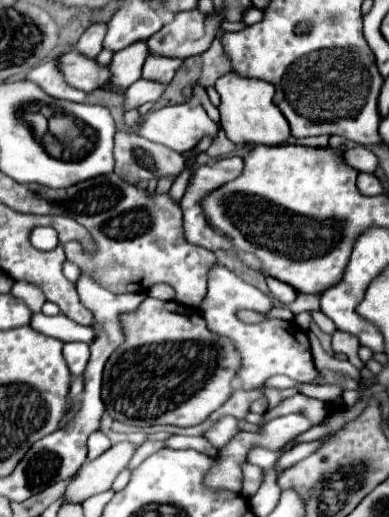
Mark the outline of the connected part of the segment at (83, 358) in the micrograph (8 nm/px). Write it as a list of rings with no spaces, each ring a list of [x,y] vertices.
[[[69,342],[69,344],[65,344],[63,354],[65,354],[65,360],[67,360],[67,366],[69,366],[71,374],[73,376],[83,374],[85,366],[89,362],[89,344],[85,344],[85,342]]]

